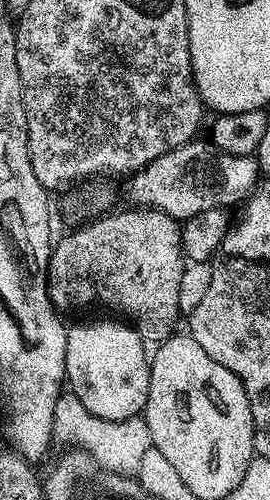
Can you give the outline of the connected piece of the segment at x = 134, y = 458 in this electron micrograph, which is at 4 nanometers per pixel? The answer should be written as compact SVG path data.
M69 389L63 390L56 401L54 439L67 443L67 448L87 451L101 467L117 471L119 475L137 472L140 461L144 461L144 453L148 453L152 446L152 436L145 418L106 421L104 417L96 417L96 413L88 413L80 397L76 397Z

